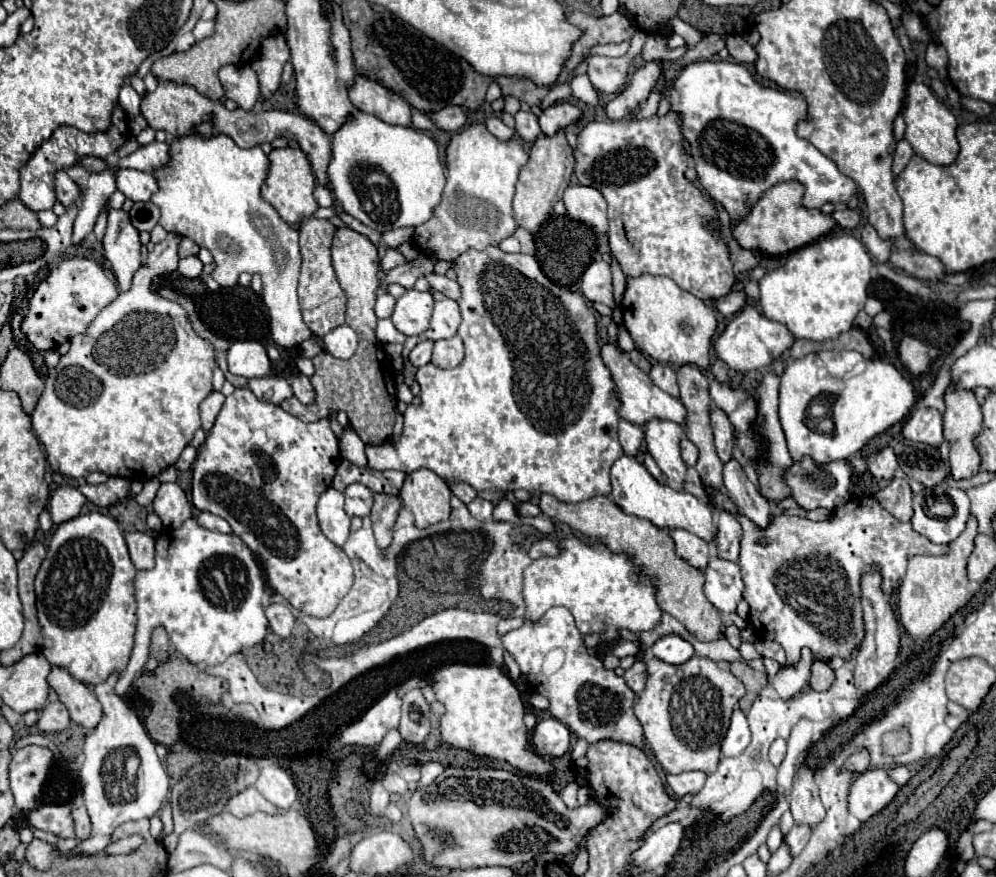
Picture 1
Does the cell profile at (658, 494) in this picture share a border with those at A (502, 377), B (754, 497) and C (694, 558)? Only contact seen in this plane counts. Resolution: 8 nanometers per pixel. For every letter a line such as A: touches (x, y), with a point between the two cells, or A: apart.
A: touches (609, 473)
B: apart
C: touches (693, 534)

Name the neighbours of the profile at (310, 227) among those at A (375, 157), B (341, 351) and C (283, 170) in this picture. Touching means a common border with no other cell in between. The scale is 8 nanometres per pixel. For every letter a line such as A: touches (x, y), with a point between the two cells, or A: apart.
A: apart
B: touches (331, 329)
C: touches (303, 219)

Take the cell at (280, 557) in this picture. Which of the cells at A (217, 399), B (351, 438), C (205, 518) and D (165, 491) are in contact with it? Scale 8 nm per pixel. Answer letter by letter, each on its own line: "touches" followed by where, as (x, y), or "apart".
A: touches (217, 415)
B: touches (339, 449)
C: touches (217, 516)
D: touches (191, 503)

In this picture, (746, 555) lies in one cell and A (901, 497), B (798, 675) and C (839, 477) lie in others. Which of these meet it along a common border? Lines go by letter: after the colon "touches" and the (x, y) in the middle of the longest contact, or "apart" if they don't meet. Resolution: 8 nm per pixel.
A: touches (888, 511)
B: touches (800, 655)
C: touches (843, 505)

